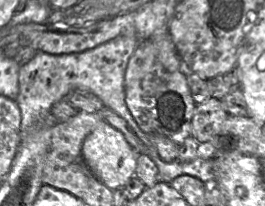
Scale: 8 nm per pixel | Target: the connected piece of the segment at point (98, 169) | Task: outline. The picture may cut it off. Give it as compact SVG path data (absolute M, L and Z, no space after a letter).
M105 121L85 138L82 156L93 175L111 190L124 188L135 177L137 151Z

